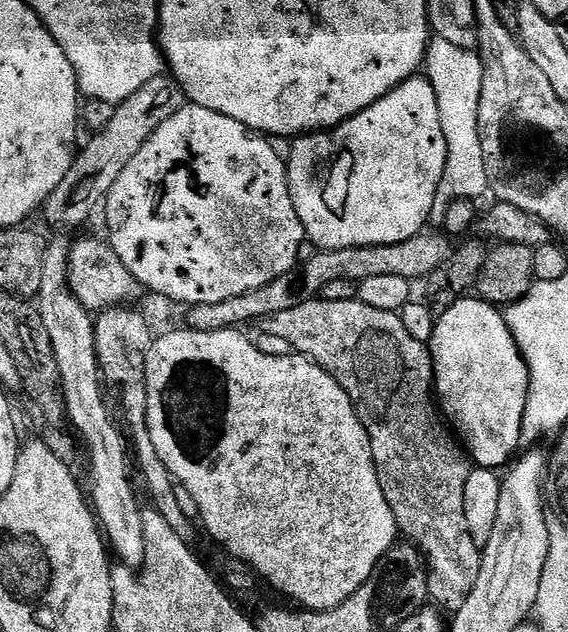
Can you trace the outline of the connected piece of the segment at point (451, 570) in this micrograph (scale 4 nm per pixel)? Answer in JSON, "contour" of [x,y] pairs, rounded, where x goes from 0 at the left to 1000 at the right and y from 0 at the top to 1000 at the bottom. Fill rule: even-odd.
{"contour":[[[569,472],[540,475],[532,478],[532,484],[518,484],[512,491],[496,491],[496,497],[468,502],[456,508],[454,519],[460,519],[468,530],[481,532],[482,536],[495,538],[500,544],[509,544],[514,549],[509,552],[516,559],[540,563],[544,570],[549,570],[560,579],[567,579],[567,585],[574,585],[574,592],[581,592],[581,598],[588,598],[588,604],[595,604],[595,611],[602,611],[602,617],[609,617],[637,674],[651,693],[651,712],[658,718],[658,737],[665,744],[665,763],[673,769],[673,782],[680,782],[680,794],[687,794],[687,807],[697,821],[702,847],[717,859],[727,861],[746,883],[746,897],[754,907],[755,951],[769,964],[789,972],[801,972],[806,965],[813,965],[820,946],[827,946],[827,934],[835,934],[835,921],[842,921],[849,867],[847,862],[835,858],[835,851],[827,851],[827,832],[820,832],[820,794],[817,790],[820,788],[820,756],[827,745],[827,728],[819,710],[806,701],[805,691],[785,676],[783,666],[764,638],[764,590],[755,546],[736,541],[715,522],[704,497],[680,491],[658,491],[658,484],[644,484],[630,472],[616,478],[581,478]]]}

